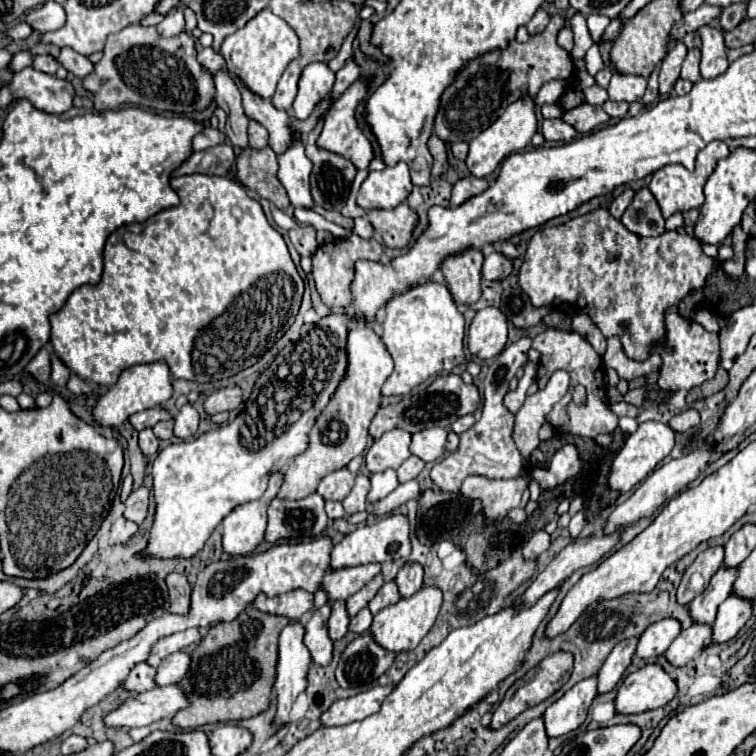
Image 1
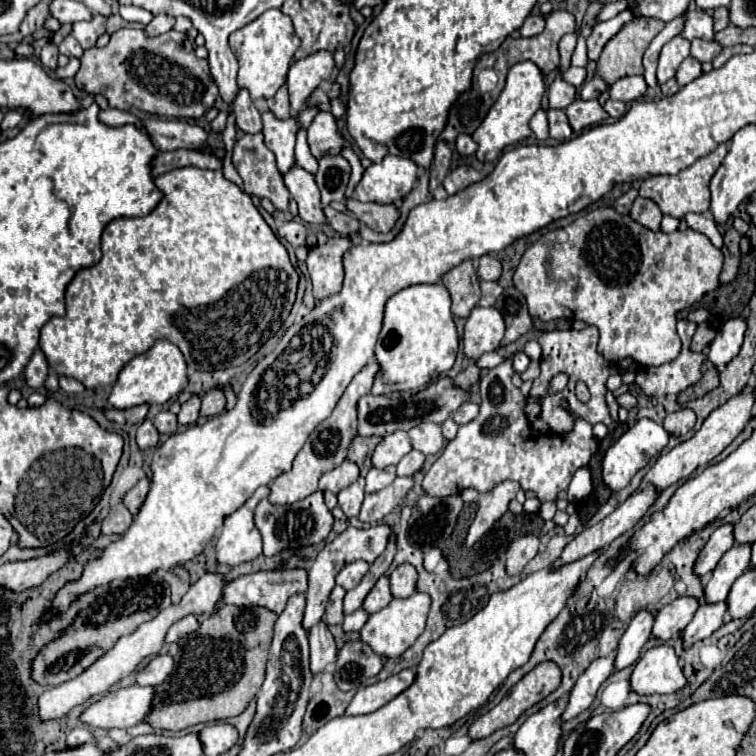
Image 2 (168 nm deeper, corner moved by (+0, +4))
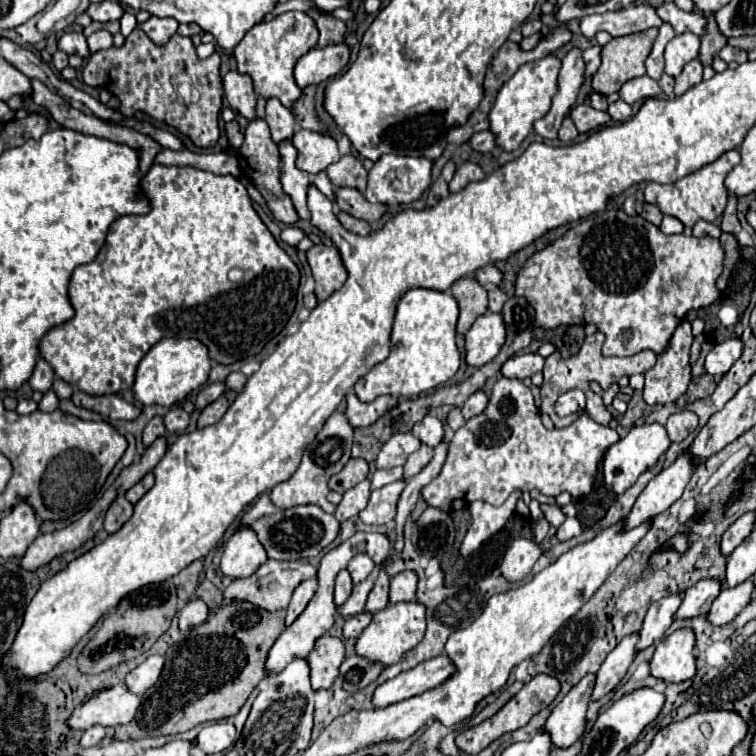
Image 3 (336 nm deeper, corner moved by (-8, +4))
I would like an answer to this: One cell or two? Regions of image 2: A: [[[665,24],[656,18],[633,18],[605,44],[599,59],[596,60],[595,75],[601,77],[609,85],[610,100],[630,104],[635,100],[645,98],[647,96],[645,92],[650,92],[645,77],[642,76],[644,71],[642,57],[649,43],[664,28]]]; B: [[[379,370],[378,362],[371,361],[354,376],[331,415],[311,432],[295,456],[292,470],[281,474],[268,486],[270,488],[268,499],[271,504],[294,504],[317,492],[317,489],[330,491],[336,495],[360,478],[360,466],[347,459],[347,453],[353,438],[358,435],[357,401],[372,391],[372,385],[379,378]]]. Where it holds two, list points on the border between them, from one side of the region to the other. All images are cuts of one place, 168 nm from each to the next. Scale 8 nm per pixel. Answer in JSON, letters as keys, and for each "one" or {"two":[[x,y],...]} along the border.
{"A":{"two":[[641,75],[624,75],[619,77],[610,87]]},"B":{"two":[[346,459],[320,476],[317,482],[318,488]]}}

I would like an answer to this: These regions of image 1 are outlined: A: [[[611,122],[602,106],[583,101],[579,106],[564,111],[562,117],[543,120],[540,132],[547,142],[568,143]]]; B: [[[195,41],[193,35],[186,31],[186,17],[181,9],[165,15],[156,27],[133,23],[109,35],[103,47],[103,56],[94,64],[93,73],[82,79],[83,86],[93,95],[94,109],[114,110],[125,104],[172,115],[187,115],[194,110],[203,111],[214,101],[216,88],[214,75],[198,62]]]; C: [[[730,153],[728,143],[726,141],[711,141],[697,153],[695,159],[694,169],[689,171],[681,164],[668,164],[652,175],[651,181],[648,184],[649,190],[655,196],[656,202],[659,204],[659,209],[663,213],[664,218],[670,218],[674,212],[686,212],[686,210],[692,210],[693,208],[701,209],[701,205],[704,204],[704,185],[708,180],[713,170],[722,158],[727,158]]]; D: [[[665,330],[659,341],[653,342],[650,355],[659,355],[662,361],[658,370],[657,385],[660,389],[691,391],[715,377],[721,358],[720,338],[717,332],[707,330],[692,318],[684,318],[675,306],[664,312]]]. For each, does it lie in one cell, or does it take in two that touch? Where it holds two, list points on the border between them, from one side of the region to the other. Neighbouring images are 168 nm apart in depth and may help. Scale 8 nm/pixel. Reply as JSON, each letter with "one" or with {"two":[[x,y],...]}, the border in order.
{"A":{"two":[[561,118],[569,123],[579,134]]},"B":{"two":[[156,26],[156,30],[167,37],[183,30],[185,31]]},"C":"one","D":"one"}

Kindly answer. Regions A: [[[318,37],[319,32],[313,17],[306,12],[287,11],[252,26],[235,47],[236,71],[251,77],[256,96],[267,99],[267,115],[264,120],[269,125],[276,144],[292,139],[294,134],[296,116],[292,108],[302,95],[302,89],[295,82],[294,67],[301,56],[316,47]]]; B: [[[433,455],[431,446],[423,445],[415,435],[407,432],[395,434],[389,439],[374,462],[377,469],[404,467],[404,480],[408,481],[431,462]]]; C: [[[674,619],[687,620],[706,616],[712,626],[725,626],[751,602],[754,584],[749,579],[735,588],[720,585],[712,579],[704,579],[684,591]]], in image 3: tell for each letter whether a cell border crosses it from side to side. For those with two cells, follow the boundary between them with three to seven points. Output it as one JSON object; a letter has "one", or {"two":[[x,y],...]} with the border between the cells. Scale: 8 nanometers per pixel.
{"A":{"two":[[267,99],[274,96],[291,109]]},"B":{"two":[[422,443],[406,458],[404,466]]},"C":{"two":[[723,586],[710,603],[706,615]]}}

